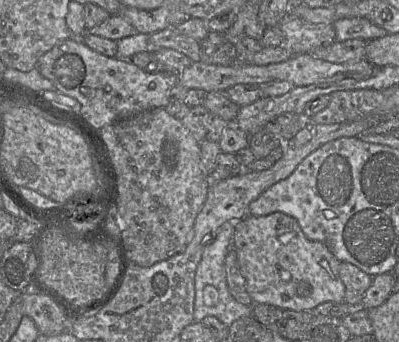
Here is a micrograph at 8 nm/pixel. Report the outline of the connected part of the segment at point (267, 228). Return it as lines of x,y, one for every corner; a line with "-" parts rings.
274,212
265,216
247,215
236,223
232,249
237,253
246,290
255,304
266,304
281,310
312,311
326,302
342,303
345,286
340,279
340,261
326,245
307,238
297,220
285,213

